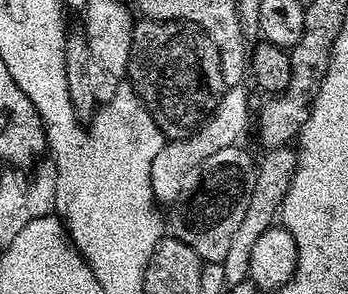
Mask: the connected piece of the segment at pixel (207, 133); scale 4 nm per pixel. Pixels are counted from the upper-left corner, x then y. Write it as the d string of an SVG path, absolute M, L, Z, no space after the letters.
M244 85L230 86L222 94L215 112L203 126L198 126L191 134L183 138L166 141L163 148L159 148L159 156L155 156L155 164L151 166L151 188L153 197L158 203L172 204L185 193L187 183L201 169L206 160L215 156L215 152L223 152L223 148L238 145L241 133L250 129L249 94Z

